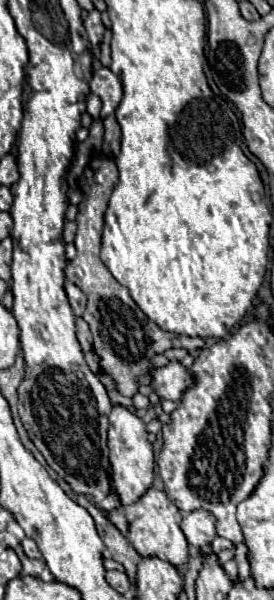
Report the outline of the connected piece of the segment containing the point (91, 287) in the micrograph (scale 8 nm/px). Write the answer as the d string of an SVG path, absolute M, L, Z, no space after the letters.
M94 158L88 166L79 186L83 192L83 202L78 205L78 232L76 232L76 258L68 264L66 276L70 282L80 286L88 296L88 306L84 312L84 318L90 324L92 336L94 336L94 352L100 358L100 370L114 382L116 392L122 396L134 396L138 394L138 386L152 382L152 356L162 354L170 348L186 348L190 352L204 346L202 338L190 338L190 336L178 336L172 334L172 340L168 332L160 330L146 314L138 308L138 304L130 298L128 290L114 280L114 276L108 272L108 268L100 259L102 226L104 226L104 212L110 200L110 190L118 182L118 168L110 158Z

